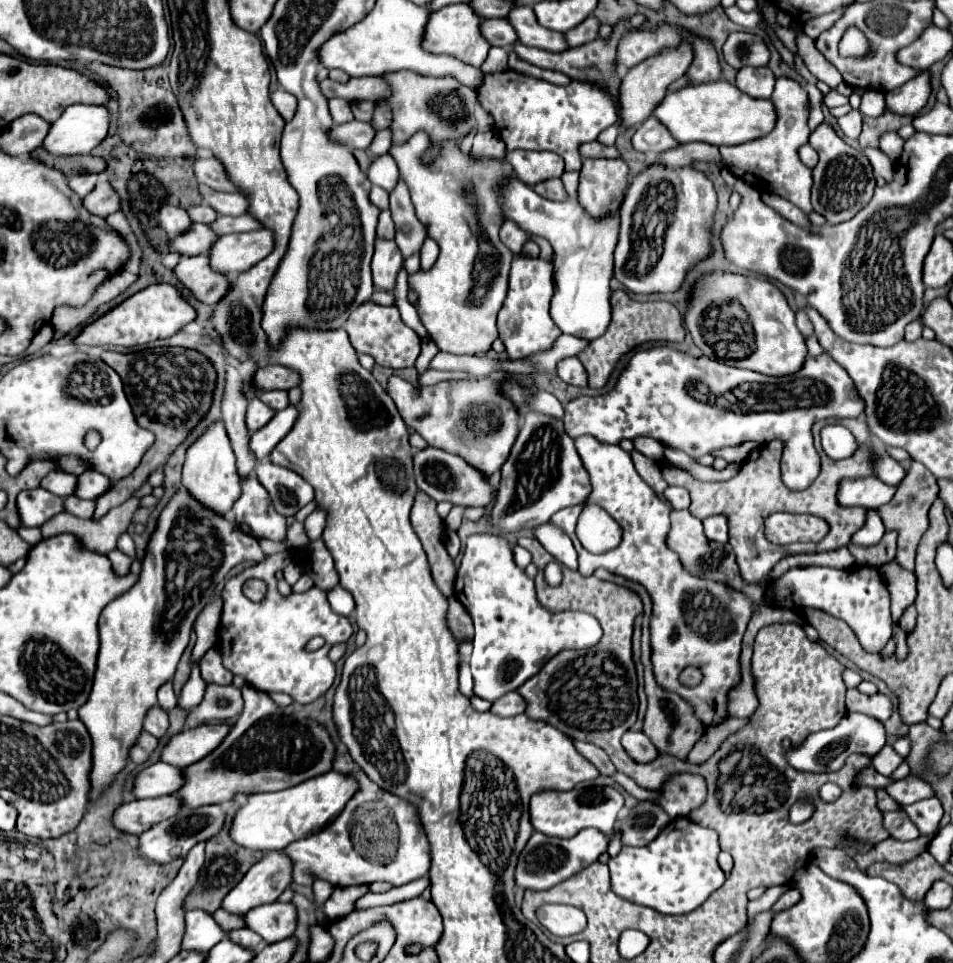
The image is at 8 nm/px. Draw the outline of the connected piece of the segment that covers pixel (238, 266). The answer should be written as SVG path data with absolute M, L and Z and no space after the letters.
M258 229L250 233L232 233L216 239L208 251L210 267L226 277L248 271L272 251L272 231Z

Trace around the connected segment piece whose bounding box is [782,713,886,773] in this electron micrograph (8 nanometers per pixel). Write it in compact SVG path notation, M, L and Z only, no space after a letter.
M846 713L844 719L840 721L840 725L836 725L834 729L812 733L796 747L790 741L782 741L782 745L786 749L786 759L788 759L790 767L794 767L796 771L834 773L844 767L846 759L852 753L864 753L868 757L874 757L886 745L886 731L878 719L872 719L864 713Z

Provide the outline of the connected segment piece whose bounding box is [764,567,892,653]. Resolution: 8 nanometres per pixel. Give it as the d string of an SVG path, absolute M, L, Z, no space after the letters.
M832 567L792 569L774 581L774 595L766 595L764 603L774 603L788 609L818 607L846 621L868 653L880 653L892 637L890 595L878 569L872 571L872 567L860 567L854 571L836 571Z

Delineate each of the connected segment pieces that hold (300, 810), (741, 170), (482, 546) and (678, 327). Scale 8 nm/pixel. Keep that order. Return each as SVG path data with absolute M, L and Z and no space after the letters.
M322 773L320 777L312 777L306 783L300 783L292 789L276 791L276 793L254 793L248 795L246 805L242 805L230 825L230 839L252 851L282 851L292 841L308 837L324 829L340 811L344 803L356 793L356 781L342 773Z
M778 77L772 93L772 103L776 109L776 125L774 129L760 137L752 139L740 145L720 147L724 165L738 177L748 183L752 183L762 193L776 193L790 203L794 203L804 213L812 213L810 203L810 187L812 187L812 171L804 167L804 163L798 157L798 149L808 143L810 127L808 127L808 115L810 115L810 99L808 91L790 77Z
M472 535L468 537L468 545L462 557L462 565L456 577L456 599L468 609L474 619L474 651L470 659L472 677L474 677L474 695L486 701L496 701L508 691L518 689L526 679L540 671L544 663L551 659L562 649L586 649L594 647L602 637L602 627L596 617L584 611L564 611L564 613L551 613L546 611L536 601L534 581L526 577L524 569L520 569L512 559L512 547L500 535Z
M618 289L612 291L612 321L602 337L592 341L580 355L578 359L588 371L588 385L592 389L602 389L606 387L612 371L616 369L616 363L620 361L622 355L632 351L634 347L648 343L648 341L670 341L670 343L680 343L684 341L684 327L682 327L682 315L680 311L668 303L668 301L634 301L628 297L626 291Z

